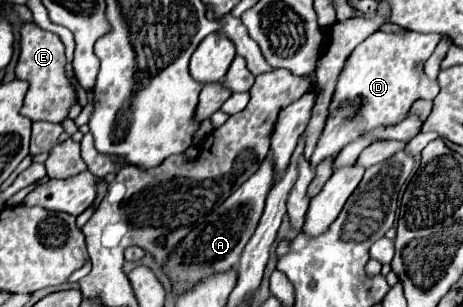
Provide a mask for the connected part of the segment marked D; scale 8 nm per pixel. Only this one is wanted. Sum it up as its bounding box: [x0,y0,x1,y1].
[311,31,441,169]

